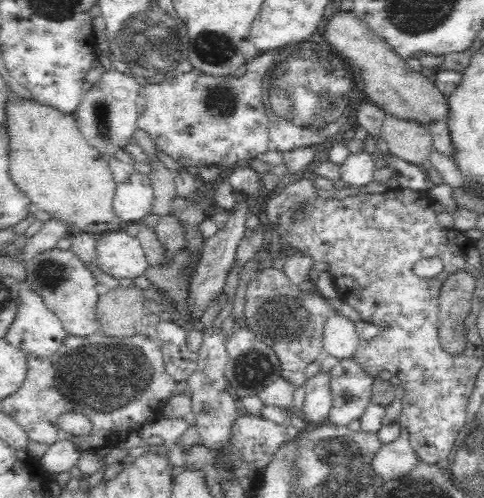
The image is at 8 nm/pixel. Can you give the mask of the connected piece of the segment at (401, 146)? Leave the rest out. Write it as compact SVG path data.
M385 114L380 132L388 143L389 152L398 160L422 166L424 160L434 151L430 131L420 123L396 119Z

